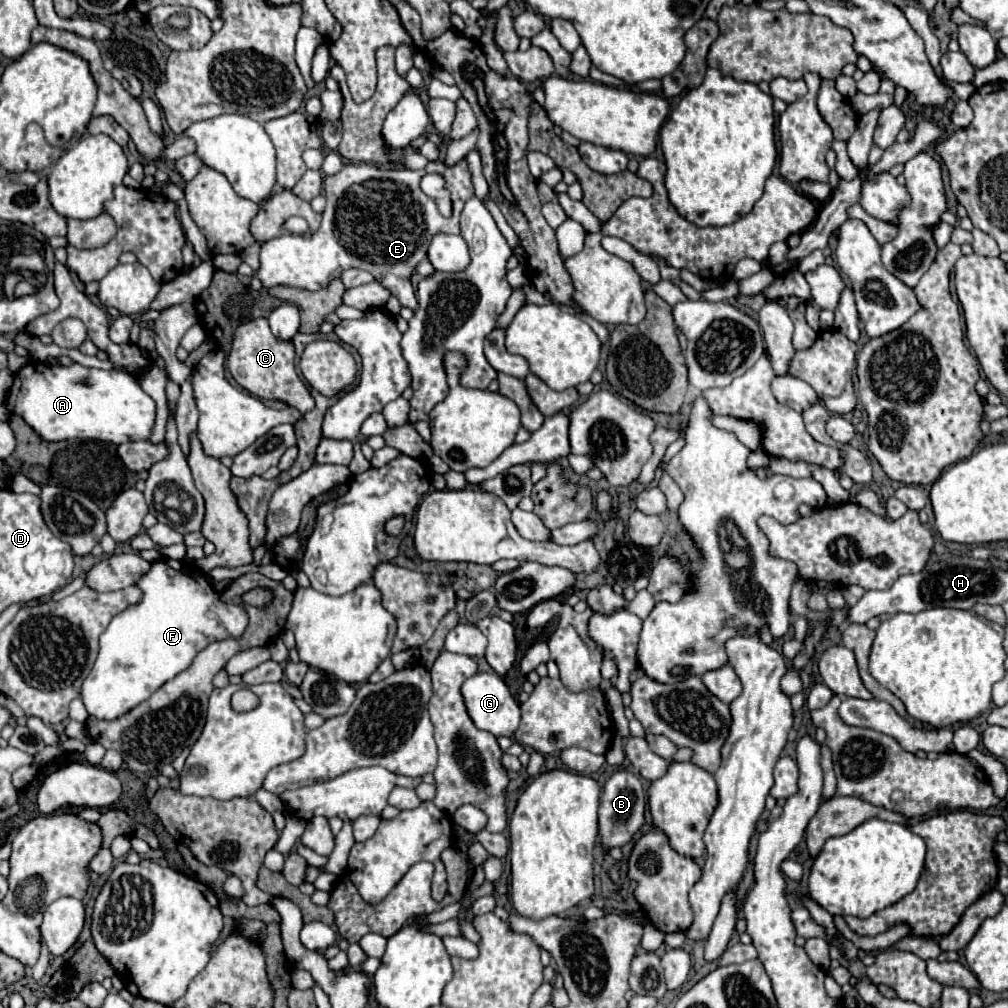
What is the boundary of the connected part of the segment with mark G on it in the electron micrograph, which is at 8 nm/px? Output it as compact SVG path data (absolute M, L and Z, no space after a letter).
M477 672L475 676L471 676L463 682L461 692L463 692L463 698L465 698L467 712L469 712L471 720L475 722L475 726L479 730L487 730L495 736L513 736L513 732L517 730L517 726L521 722L519 704L515 702L509 688L505 686L505 682L497 674Z

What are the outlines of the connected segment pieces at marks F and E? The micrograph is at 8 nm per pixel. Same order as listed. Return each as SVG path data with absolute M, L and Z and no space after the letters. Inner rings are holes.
M159 558L137 582L143 592L141 602L117 614L99 638L99 656L81 686L87 712L101 720L115 720L147 700L159 686L189 668L195 654L211 642L241 636L247 614L241 606L225 604L211 588L209 578L193 576L189 564Z
M465 158L453 166L435 160L423 170L347 162L337 174L323 178L323 194L327 206L321 214L321 228L315 234L285 234L263 242L261 268L255 274L263 286L271 288L285 284L313 292L325 288L347 268L361 268L371 272L379 284L397 296L401 306L417 310L417 298L411 284L415 266L427 258L427 248L437 234L459 234L459 214L465 202L473 198L473 180ZM427 172L441 172L446 179L453 204L451 218L443 218L433 200L421 192L419 180Z

